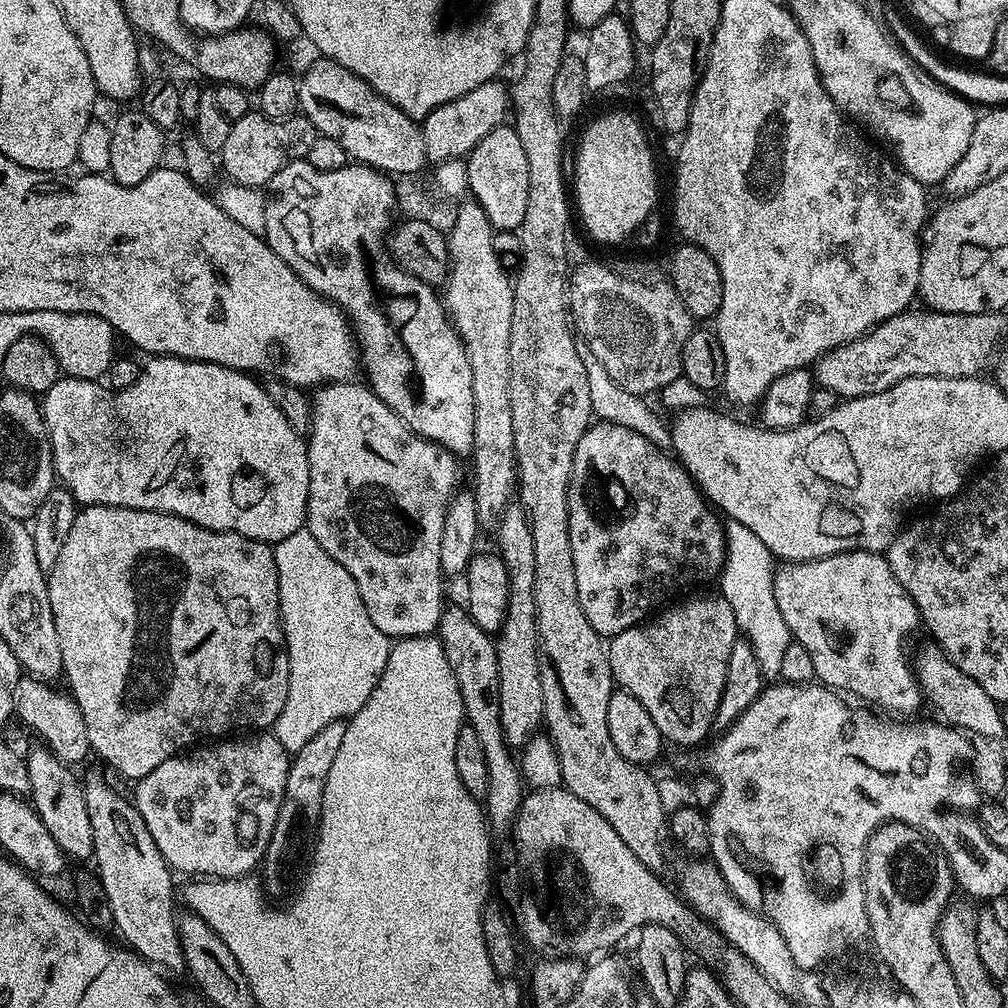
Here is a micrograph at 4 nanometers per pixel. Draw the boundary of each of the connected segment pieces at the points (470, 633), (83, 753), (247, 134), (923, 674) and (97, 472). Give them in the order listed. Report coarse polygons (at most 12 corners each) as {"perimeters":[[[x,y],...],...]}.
{"perimeters":[[[463,607],[438,639],[458,678],[467,727],[486,754],[482,804],[511,833],[526,785],[502,734],[495,639]],[[21,675],[21,720],[66,765],[90,756],[82,710],[67,691]],[[249,110],[218,149],[231,183],[263,189],[307,158],[317,135],[303,114]],[[937,645],[914,658],[923,697],[975,737],[1004,732],[999,703]],[[158,356],[43,393],[77,505],[273,546],[305,437],[263,383]]]}

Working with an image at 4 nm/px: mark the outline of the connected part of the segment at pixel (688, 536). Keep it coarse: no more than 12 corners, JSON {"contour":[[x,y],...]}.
{"contour":[[593,423],[568,530],[601,638],[715,581],[721,517],[669,453]]}

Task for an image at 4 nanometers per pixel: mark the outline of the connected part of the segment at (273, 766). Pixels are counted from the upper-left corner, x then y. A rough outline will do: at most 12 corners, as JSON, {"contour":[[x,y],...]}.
{"contour":[[271,731],[174,755],[134,803],[177,873],[264,859],[290,753]]}

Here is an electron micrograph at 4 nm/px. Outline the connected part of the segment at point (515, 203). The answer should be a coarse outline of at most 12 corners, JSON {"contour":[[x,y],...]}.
{"contour":[[515,127],[466,157],[467,191],[493,229],[526,218],[530,169]]}

